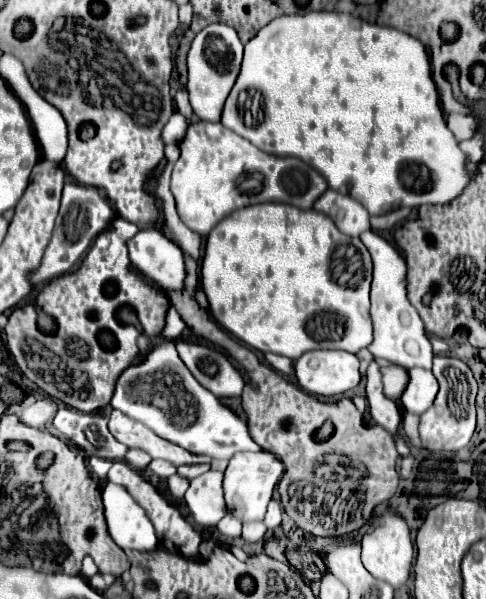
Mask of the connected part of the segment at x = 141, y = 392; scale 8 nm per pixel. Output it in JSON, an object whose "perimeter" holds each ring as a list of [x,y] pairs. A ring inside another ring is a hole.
{"perimeter":[[[170,306],[168,316],[166,316],[166,328],[162,332],[162,342],[154,350],[150,350],[148,356],[140,364],[132,364],[130,368],[126,368],[122,372],[122,376],[118,378],[112,402],[110,402],[112,408],[122,410],[124,414],[128,414],[134,420],[140,420],[150,430],[154,430],[160,438],[170,440],[170,442],[174,442],[174,444],[178,444],[178,446],[182,446],[182,448],[186,448],[188,452],[194,452],[194,454],[206,454],[210,458],[230,460],[236,452],[260,450],[260,446],[250,438],[246,422],[242,422],[230,408],[226,408],[210,390],[200,386],[196,382],[196,378],[190,374],[190,370],[184,366],[184,362],[178,358],[178,352],[174,348],[174,340],[180,336],[184,326],[186,324],[182,322],[176,308]]]}

